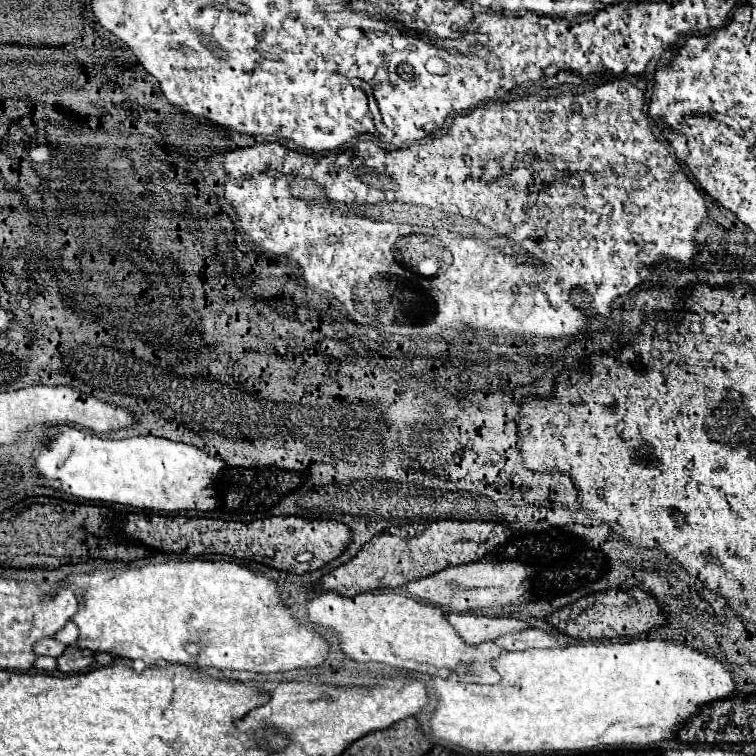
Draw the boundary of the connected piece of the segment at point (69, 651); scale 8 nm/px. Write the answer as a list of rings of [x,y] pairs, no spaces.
[[[69,645],[61,657],[57,657],[57,669],[61,673],[81,673],[87,671],[89,665],[95,661],[89,649],[77,649],[77,645]]]

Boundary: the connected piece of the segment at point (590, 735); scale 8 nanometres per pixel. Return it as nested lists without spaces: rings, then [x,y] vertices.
[[[589,641],[561,649],[503,651],[493,667],[501,675],[497,685],[465,685],[455,673],[449,679],[431,679],[439,703],[431,717],[435,739],[445,739],[473,753],[577,751],[603,743],[617,745],[619,741],[623,745],[627,741],[649,745],[673,739],[677,729],[697,715],[703,705],[735,693],[733,675],[719,659],[669,641]]]

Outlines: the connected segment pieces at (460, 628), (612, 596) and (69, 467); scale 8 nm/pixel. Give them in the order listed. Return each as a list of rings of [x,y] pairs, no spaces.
[[[447,615],[449,623],[457,629],[457,633],[465,639],[467,645],[479,645],[485,641],[493,641],[507,633],[519,633],[529,629],[529,625],[515,617],[479,617],[479,615]]]
[[[609,589],[601,593],[587,595],[549,617],[549,623],[557,627],[561,633],[567,633],[575,639],[617,639],[617,637],[633,637],[639,633],[647,633],[655,627],[667,623],[661,603],[643,591],[643,589]]]
[[[63,427],[57,437],[51,439],[47,447],[43,445],[35,455],[35,467],[41,477],[59,481],[59,489],[75,497],[153,511],[209,511],[219,507],[217,481],[225,469],[225,461],[205,455],[193,445],[157,439],[153,435],[101,439],[95,433]]]

